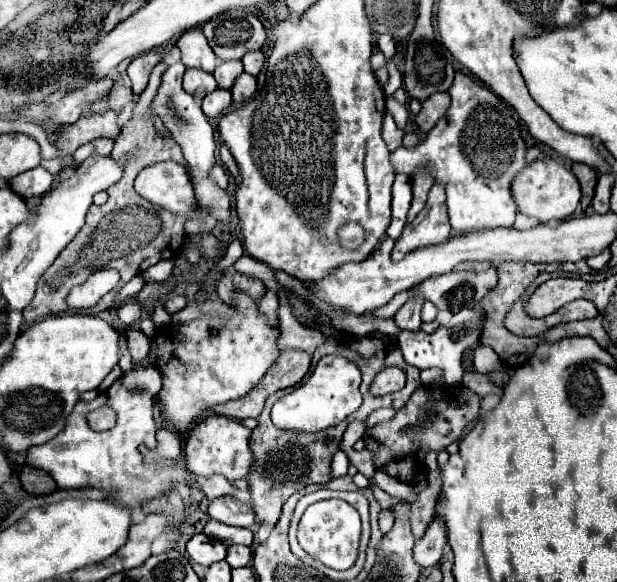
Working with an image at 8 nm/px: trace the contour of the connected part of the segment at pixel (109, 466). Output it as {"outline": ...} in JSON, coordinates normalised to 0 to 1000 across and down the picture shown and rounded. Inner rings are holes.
{"outline":[[[216,631],[216,641],[203,641],[196,644],[173,672],[160,675],[151,689],[128,689],[122,696],[122,703],[115,706],[112,720],[109,720],[109,730],[105,737],[83,758],[70,761],[70,765],[60,765],[60,768],[50,768],[44,775],[44,796],[53,799],[53,802],[63,802],[63,806],[73,806],[76,813],[86,816],[86,823],[92,826],[96,837],[102,840],[135,840],[135,837],[157,837],[157,840],[177,840],[183,844],[183,851],[177,857],[190,861],[190,864],[199,864],[206,871],[216,871],[219,864],[232,864],[232,861],[241,861],[248,857],[251,851],[258,847],[267,847],[274,844],[280,833],[297,833],[303,826],[303,806],[300,806],[300,796],[290,792],[290,789],[258,789],[251,792],[248,799],[232,799],[232,775],[229,771],[248,771],[251,768],[251,720],[248,720],[248,682],[258,675],[261,668],[261,644],[251,631]],[[212,662],[225,662],[232,665],[229,675],[209,675],[209,665]],[[157,699],[180,699],[186,703],[190,710],[190,730],[177,741],[167,741],[167,744],[157,744],[157,741],[147,741],[144,730],[141,730],[141,710],[157,703]]]}

